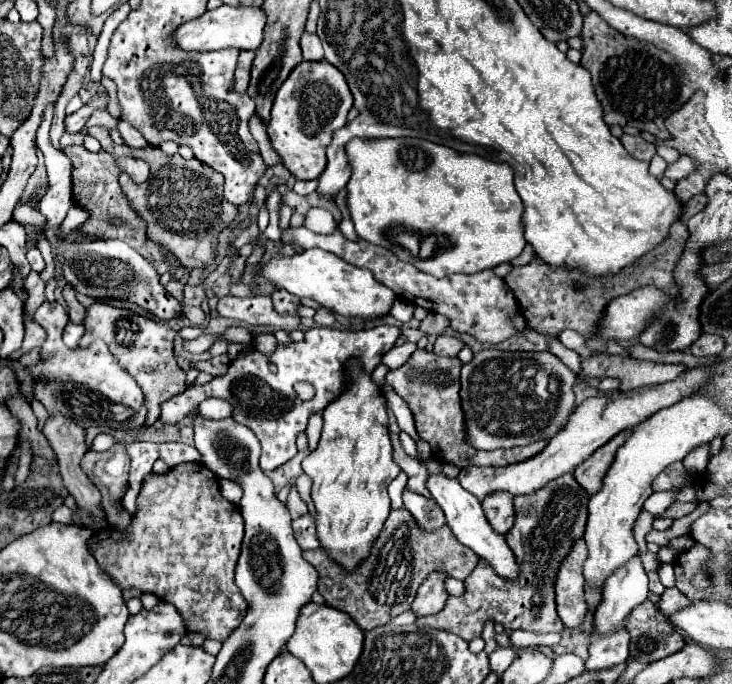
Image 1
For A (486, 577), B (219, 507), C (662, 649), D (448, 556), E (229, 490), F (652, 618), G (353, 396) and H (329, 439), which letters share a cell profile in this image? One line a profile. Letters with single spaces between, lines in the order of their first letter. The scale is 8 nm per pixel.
A
B
C F
D
E
G H

